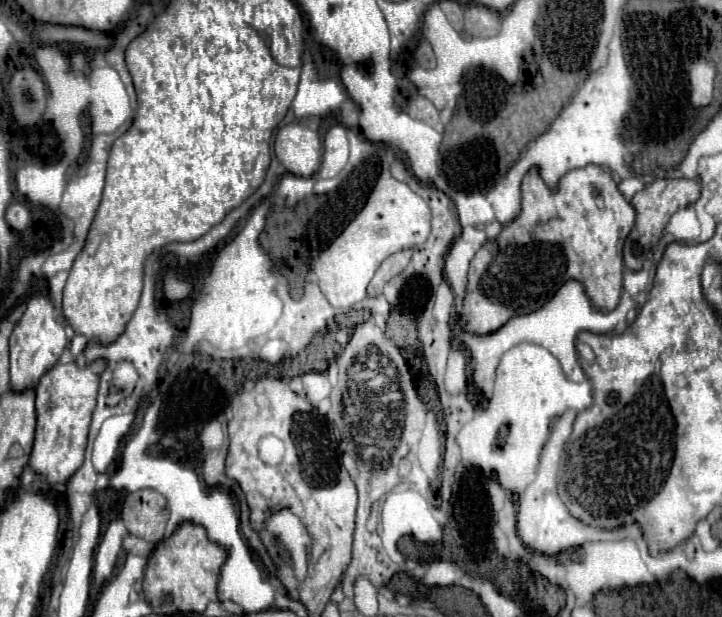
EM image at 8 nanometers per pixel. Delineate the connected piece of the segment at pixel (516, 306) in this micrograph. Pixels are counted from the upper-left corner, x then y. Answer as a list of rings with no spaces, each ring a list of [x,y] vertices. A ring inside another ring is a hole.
[[[588,164],[580,170],[570,170],[558,180],[556,190],[550,190],[540,176],[540,168],[532,168],[522,180],[522,208],[516,220],[508,228],[508,236],[488,240],[472,258],[468,272],[468,292],[464,298],[462,316],[466,330],[476,334],[488,334],[498,330],[508,318],[516,314],[528,314],[540,308],[566,280],[580,280],[590,300],[602,310],[614,310],[622,294],[622,246],[628,230],[634,222],[634,206],[618,190],[618,182],[610,172],[596,164]]]

